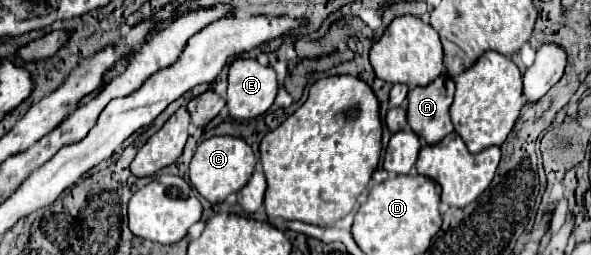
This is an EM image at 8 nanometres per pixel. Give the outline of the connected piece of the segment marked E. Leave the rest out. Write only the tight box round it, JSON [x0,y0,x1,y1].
[227,59,277,119]

